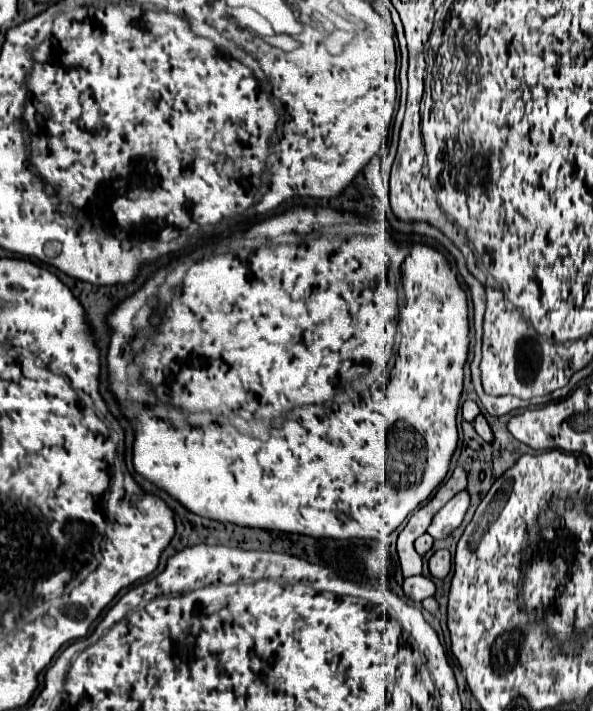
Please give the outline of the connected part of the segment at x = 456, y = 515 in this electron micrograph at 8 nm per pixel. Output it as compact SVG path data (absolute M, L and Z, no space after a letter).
M464 490L464 492L458 492L432 520L430 528L428 528L428 534L432 538L446 538L450 536L464 520L464 514L470 506L470 494Z

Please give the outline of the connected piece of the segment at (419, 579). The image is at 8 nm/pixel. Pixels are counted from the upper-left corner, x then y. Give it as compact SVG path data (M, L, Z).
M410 576L404 580L404 594L414 600L414 602L422 602L424 598L430 598L436 594L436 586L428 576Z

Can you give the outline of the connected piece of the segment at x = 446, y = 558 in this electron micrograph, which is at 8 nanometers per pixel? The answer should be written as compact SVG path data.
M448 550L434 552L434 556L430 558L428 566L430 566L430 574L434 578L444 578L450 572L450 568L452 568L452 556L450 556L450 552Z

